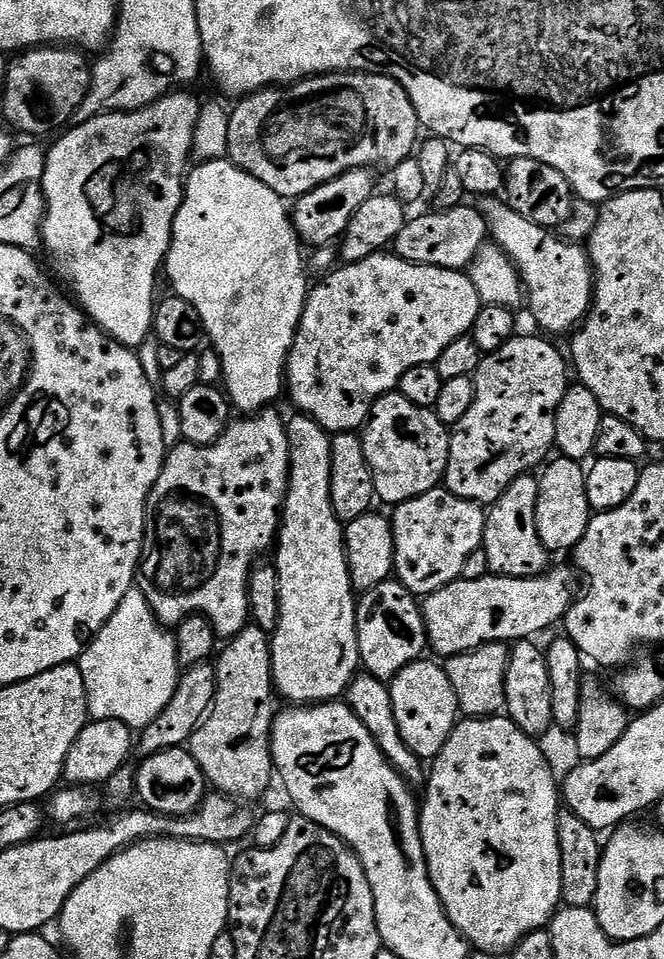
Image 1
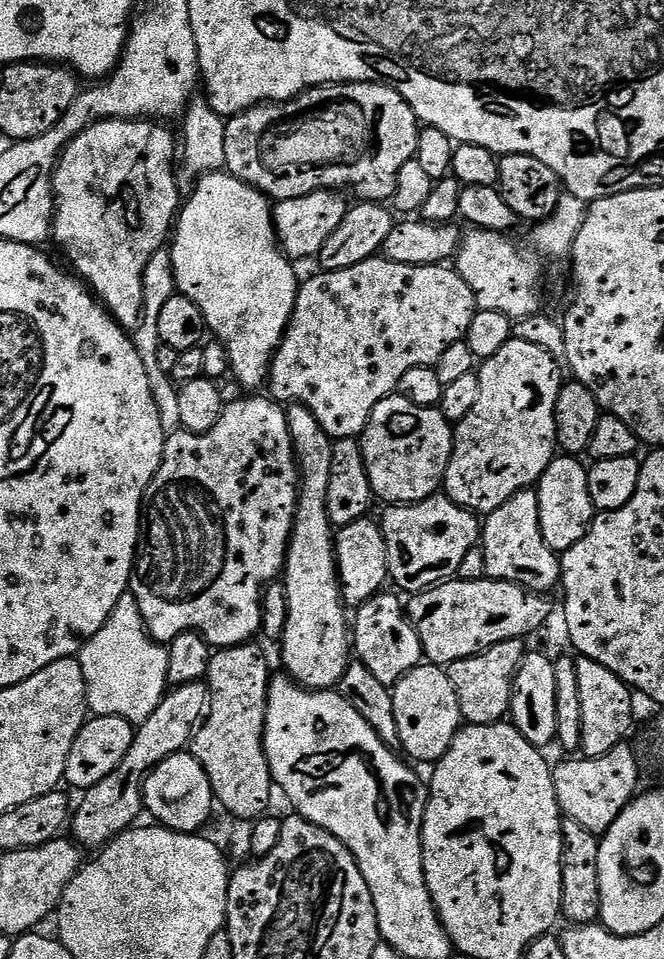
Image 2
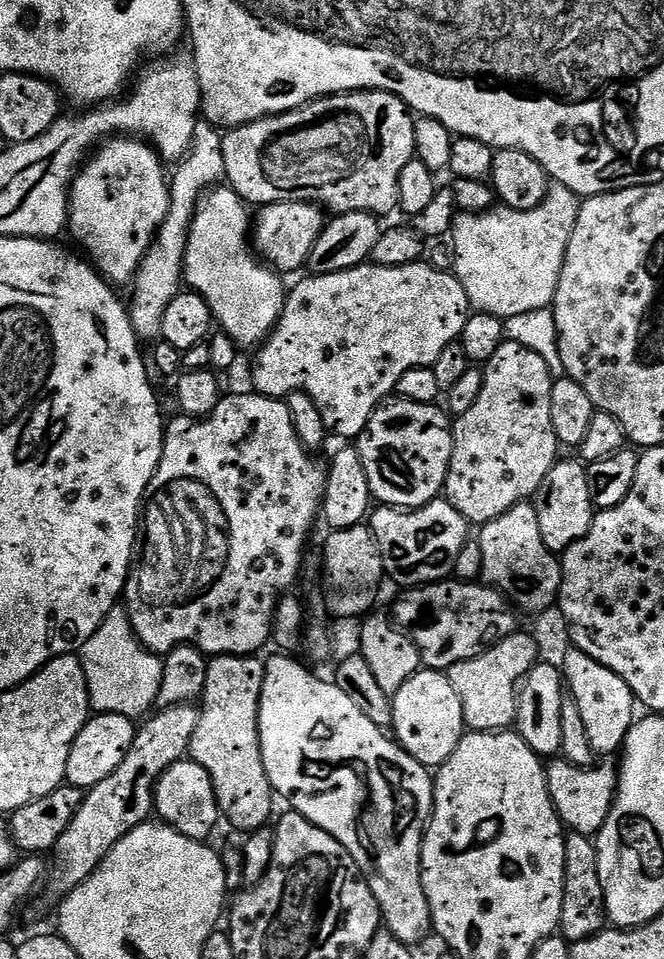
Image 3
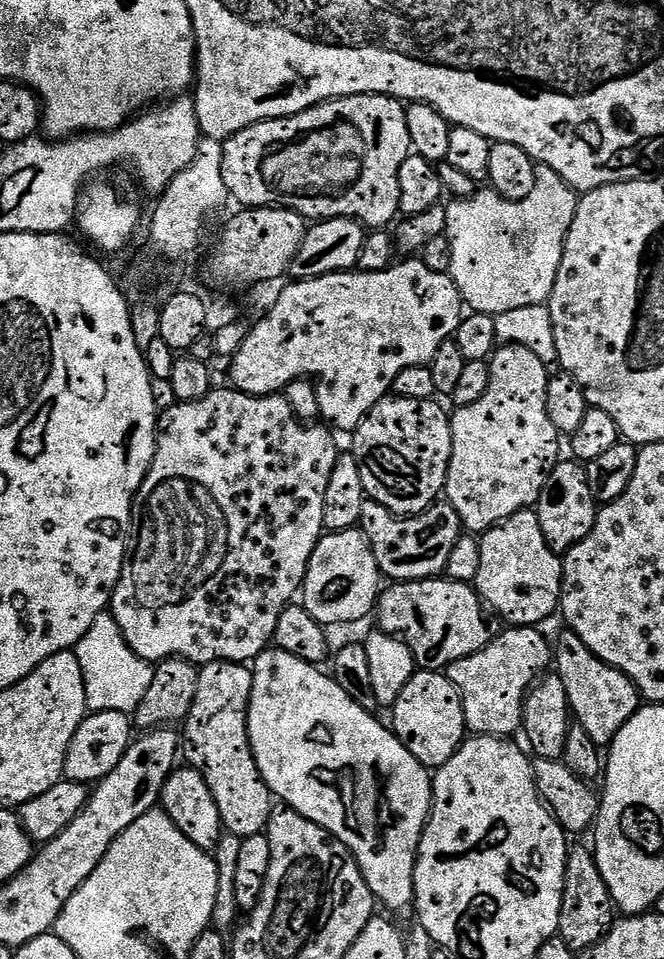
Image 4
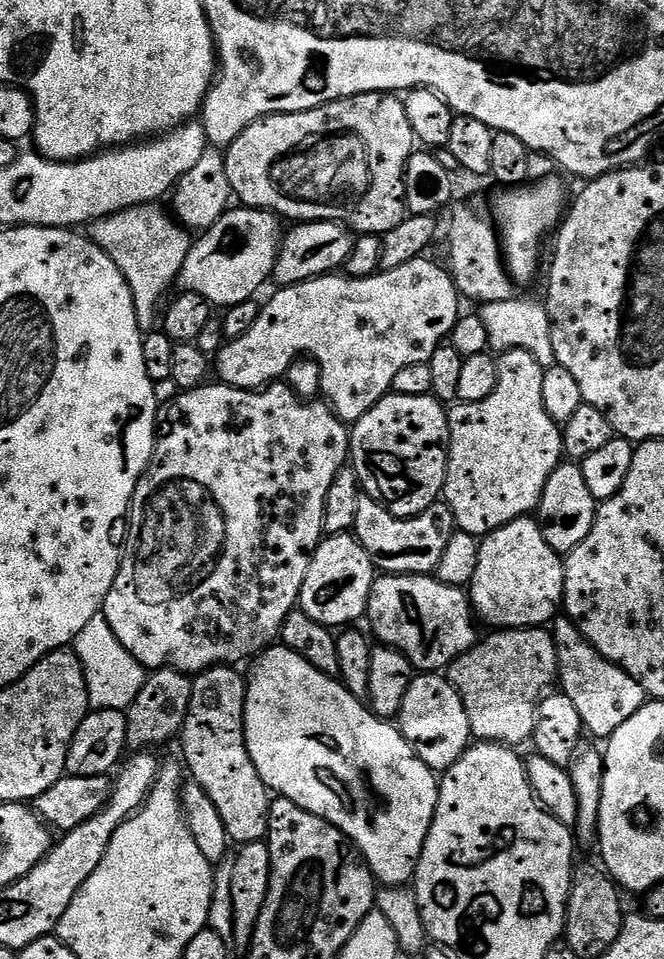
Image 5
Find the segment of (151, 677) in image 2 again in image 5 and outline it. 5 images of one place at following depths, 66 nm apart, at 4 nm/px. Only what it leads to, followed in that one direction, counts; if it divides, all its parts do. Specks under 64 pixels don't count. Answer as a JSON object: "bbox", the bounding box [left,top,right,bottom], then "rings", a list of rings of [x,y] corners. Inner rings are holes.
{"bbox":[74,614,146,710],"rings":[[[103,614],[86,622],[82,634],[78,634],[74,641],[74,651],[82,662],[88,687],[88,703],[93,709],[127,710],[134,702],[134,698],[138,698],[138,690],[142,690],[146,679],[146,670],[140,665],[138,658],[134,658],[134,654],[130,654],[130,650],[126,650],[126,646],[118,642],[114,630],[110,630],[110,622],[106,622]]]}

